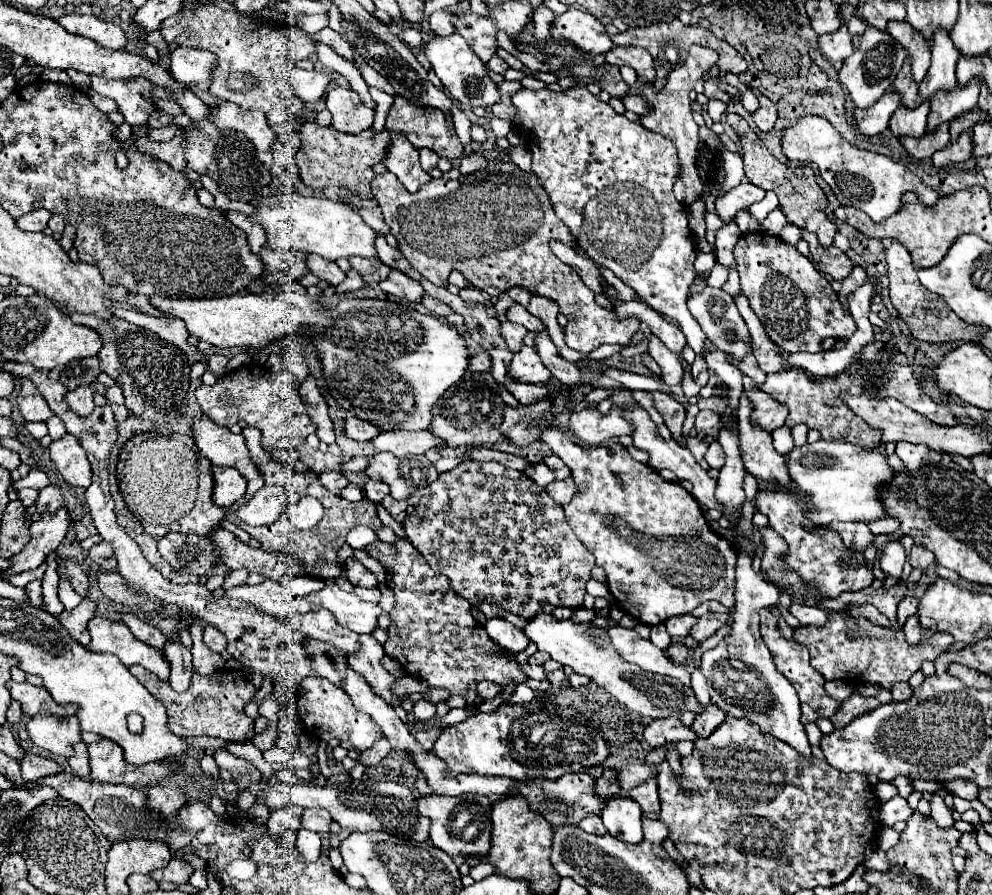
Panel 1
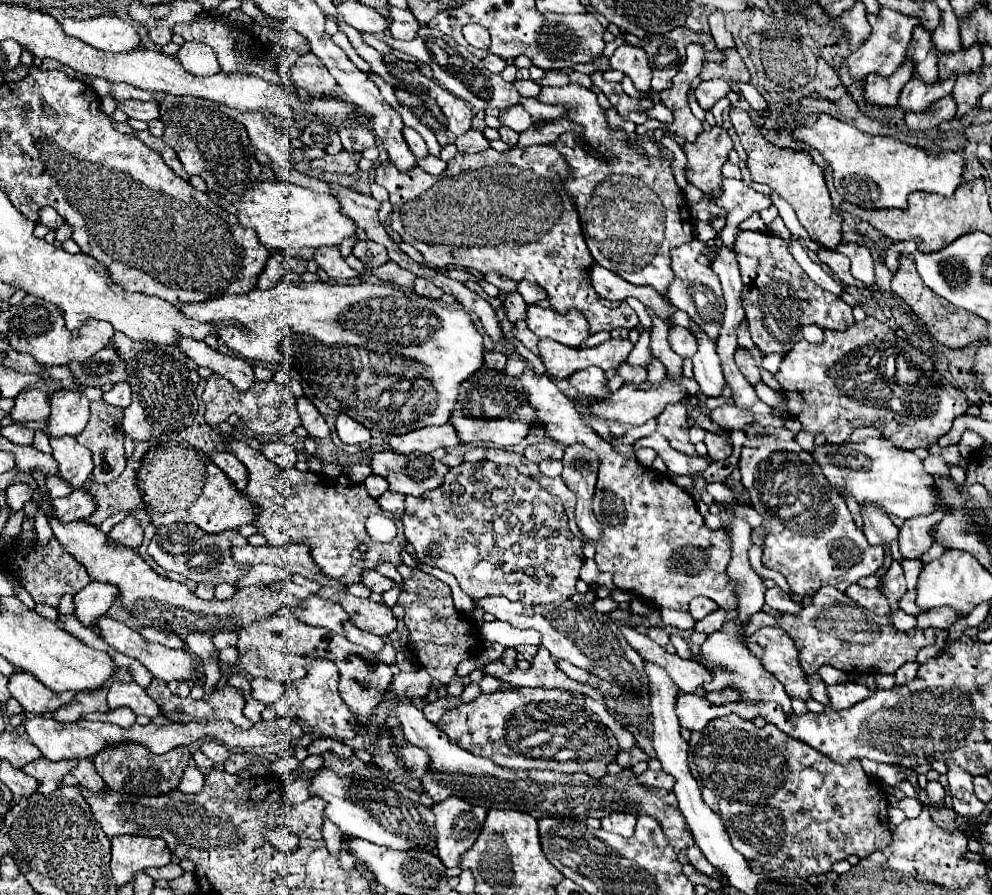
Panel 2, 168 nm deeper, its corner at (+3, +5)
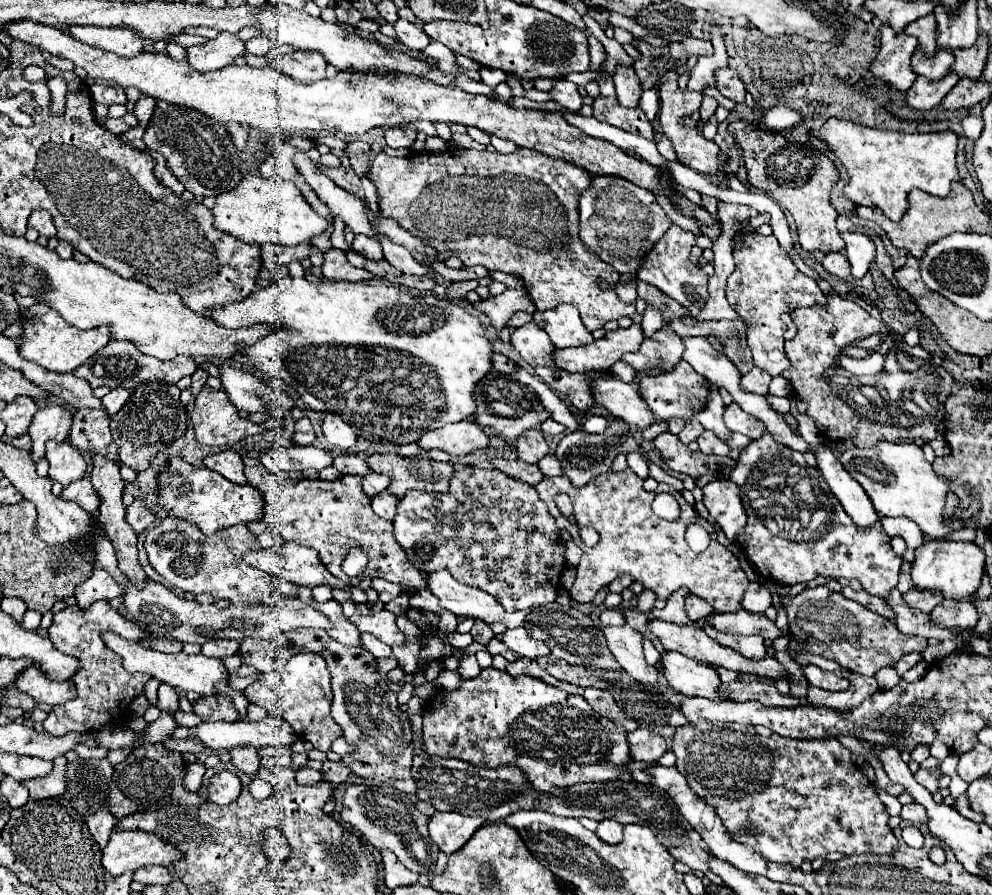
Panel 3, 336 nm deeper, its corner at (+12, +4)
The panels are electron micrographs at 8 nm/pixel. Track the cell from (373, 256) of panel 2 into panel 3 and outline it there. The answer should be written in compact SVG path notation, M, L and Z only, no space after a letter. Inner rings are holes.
M356 235L354 243L352 243L352 249L354 249L358 255L362 255L362 257L366 257L366 259L372 259L372 261L384 259L382 247L380 247L378 239L372 239L372 237L366 237L366 235Z

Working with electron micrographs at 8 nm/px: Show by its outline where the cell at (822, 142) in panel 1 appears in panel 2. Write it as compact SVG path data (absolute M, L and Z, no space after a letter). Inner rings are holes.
M821 114L817 124L811 128L795 128L795 140L807 142L817 148L821 156L833 168L833 180L837 192L851 204L861 208L905 208L907 196L915 190L937 192L953 196L961 186L965 154L963 150L947 150L941 154L929 154L923 148L909 146L891 136L877 136L857 130L829 114Z

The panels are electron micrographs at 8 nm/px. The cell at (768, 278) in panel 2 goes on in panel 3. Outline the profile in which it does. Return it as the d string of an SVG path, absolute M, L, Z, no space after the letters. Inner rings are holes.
M744 235L740 239L740 247L734 247L734 261L736 269L728 277L726 299L748 327L746 335L748 345L754 353L754 365L764 369L772 377L782 375L790 367L790 361L784 353L786 323L782 321L782 313L790 313L798 307L804 307L804 301L808 301L808 307L826 303L826 297L814 279L806 277L796 269L786 251L780 249L774 235Z

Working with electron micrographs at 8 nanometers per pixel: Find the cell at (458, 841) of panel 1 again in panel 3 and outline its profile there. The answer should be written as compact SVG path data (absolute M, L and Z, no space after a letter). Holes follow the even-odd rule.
M440 813L430 817L430 839L440 847L442 853L454 853L474 835L486 821L482 817L466 817L462 813Z

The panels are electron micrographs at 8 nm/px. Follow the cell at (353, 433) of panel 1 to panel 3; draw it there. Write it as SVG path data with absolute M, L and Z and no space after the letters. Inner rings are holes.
M334 413L326 415L324 425L322 425L322 433L330 445L340 447L340 449L350 449L356 443L354 429Z

